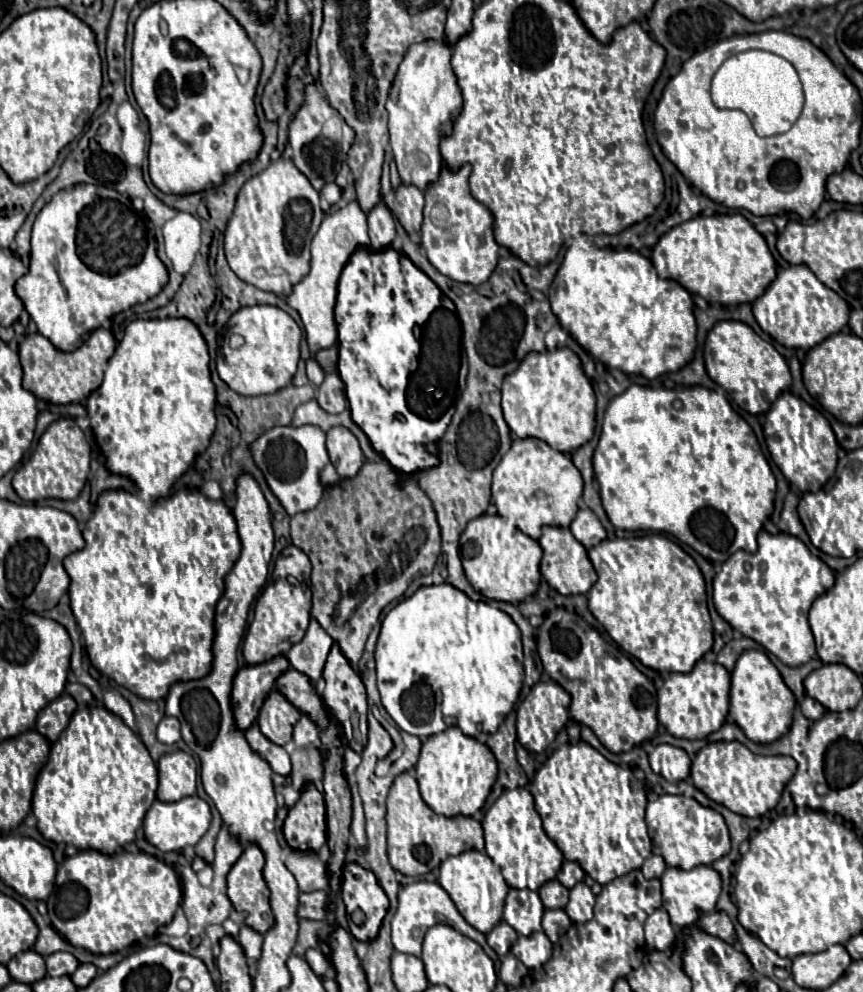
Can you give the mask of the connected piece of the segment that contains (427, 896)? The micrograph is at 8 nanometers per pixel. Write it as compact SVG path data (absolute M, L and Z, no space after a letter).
M417 881L417 883L411 883L411 885L405 885L399 889L399 907L397 907L397 913L391 921L391 941L395 945L397 951L401 953L409 953L409 955L415 955L419 957L421 955L421 943L423 943L423 935L429 927L433 925L449 925L453 929L457 929L459 933L471 937L473 941L479 943L486 954L490 956L495 962L496 972L500 968L500 960L496 953L491 949L487 943L486 935L479 933L477 929L473 929L457 911L455 903L451 901L451 897L447 895L447 891L439 885L439 883L431 883L431 881Z

